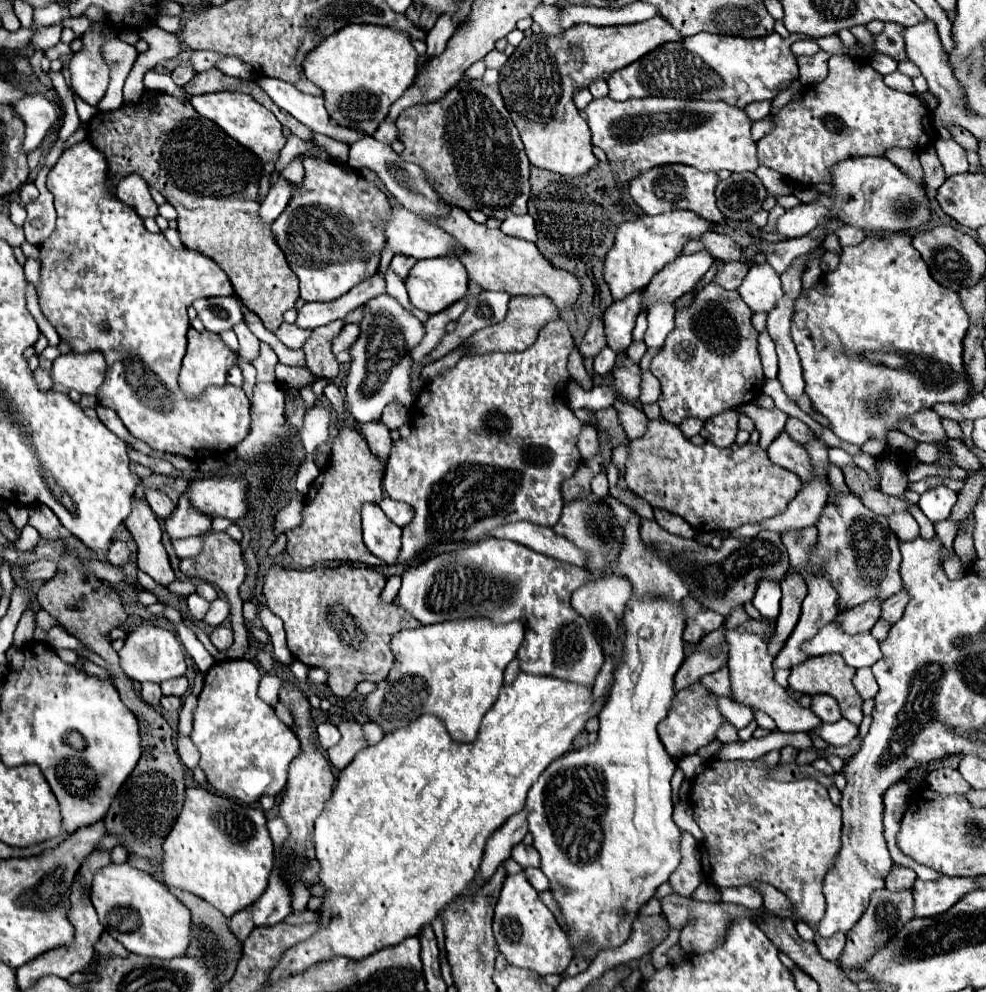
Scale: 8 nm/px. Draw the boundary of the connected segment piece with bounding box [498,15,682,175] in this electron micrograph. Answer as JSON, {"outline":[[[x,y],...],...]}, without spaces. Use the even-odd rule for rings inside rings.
{"outline":[[[658,15],[634,25],[574,25],[564,31],[564,37],[544,37],[542,33],[524,37],[500,67],[498,85],[530,163],[562,175],[584,175],[590,171],[598,159],[592,153],[590,129],[572,101],[574,93],[596,79],[608,79],[614,71],[634,63],[658,45],[680,39],[682,35]],[[568,45],[580,45],[584,49],[584,65],[576,65],[568,57]]]}

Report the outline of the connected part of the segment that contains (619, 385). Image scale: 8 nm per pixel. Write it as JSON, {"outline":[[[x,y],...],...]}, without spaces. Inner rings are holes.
{"outline":[[[626,357],[620,365],[614,367],[612,375],[614,375],[616,393],[630,401],[638,401],[638,397],[640,397],[640,367],[638,367],[638,363],[634,363]]]}

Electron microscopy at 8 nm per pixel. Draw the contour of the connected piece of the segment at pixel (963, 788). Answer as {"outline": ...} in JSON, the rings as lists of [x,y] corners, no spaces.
{"outline":[[[942,767],[942,769],[934,769],[926,775],[926,783],[932,791],[940,793],[940,795],[954,795],[954,793],[966,793],[970,789],[970,785],[964,781],[964,777],[960,775],[958,769],[952,767]]]}

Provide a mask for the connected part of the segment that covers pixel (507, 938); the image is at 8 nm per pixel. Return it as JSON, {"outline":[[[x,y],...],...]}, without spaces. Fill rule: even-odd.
{"outline":[[[524,873],[506,877],[494,909],[492,927],[494,927],[496,947],[510,965],[532,969],[540,975],[550,975],[550,973],[562,973],[572,961],[572,949],[568,937],[556,923],[554,915],[548,911],[548,907],[540,901],[538,891],[528,883]]]}

